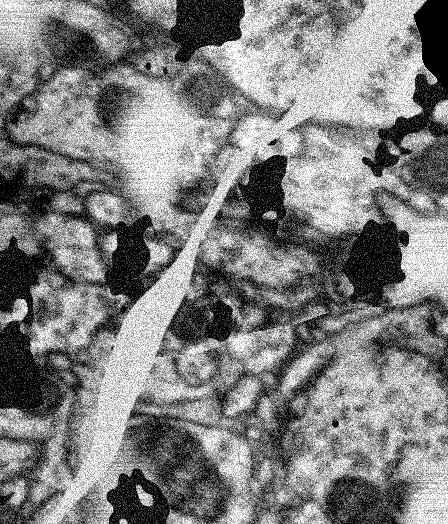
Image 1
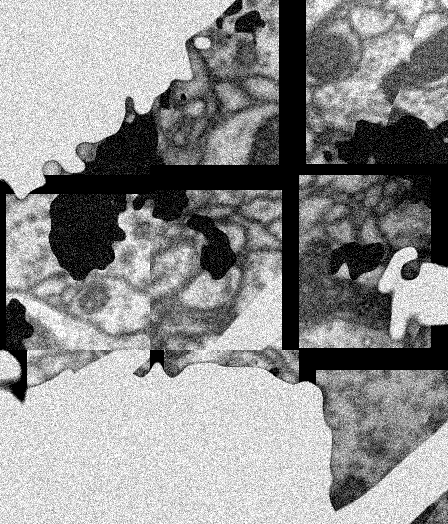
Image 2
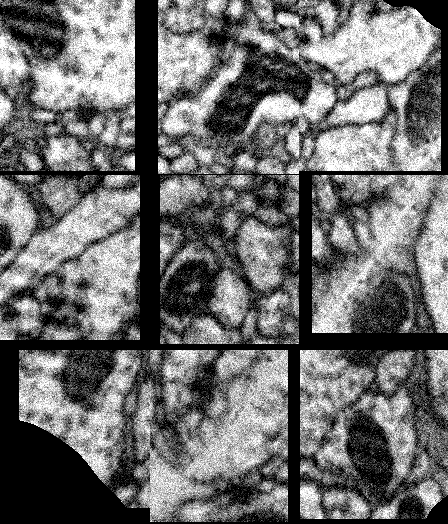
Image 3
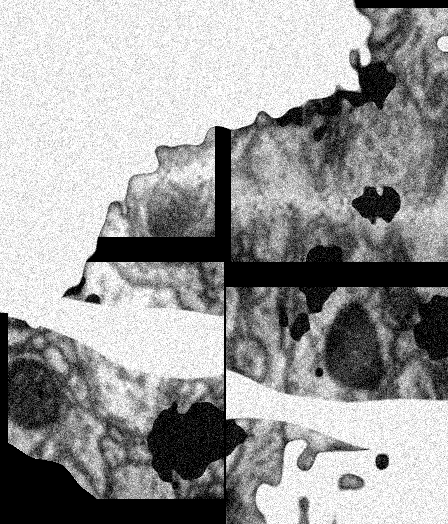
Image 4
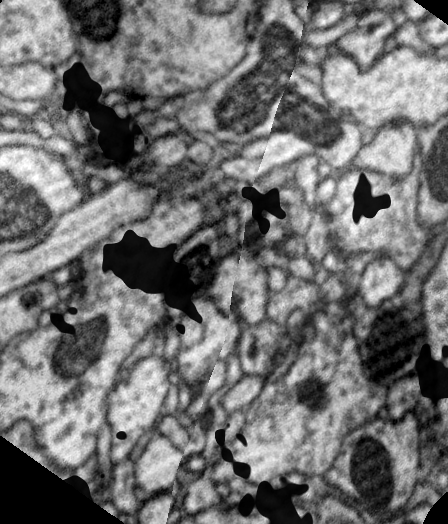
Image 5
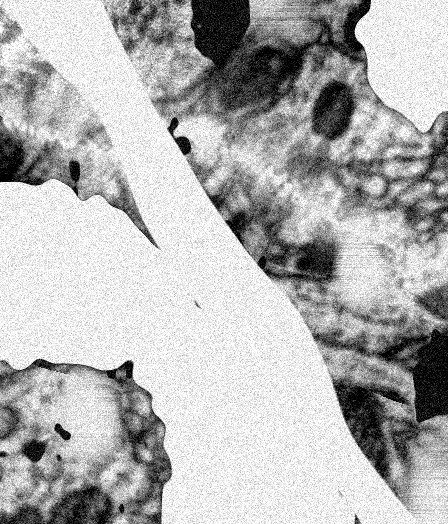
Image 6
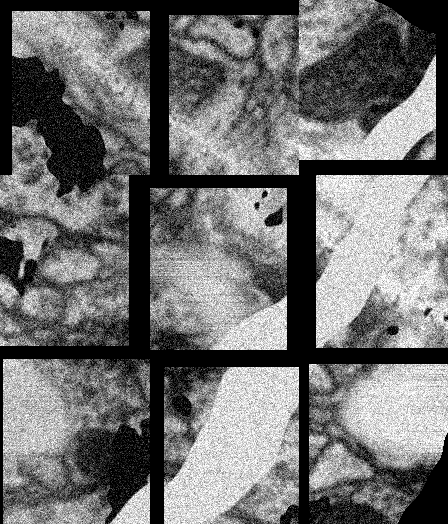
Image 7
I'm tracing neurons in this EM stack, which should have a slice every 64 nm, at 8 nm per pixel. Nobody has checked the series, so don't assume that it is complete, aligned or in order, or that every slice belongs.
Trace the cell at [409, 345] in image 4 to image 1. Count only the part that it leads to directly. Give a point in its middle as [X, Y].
[165, 62]

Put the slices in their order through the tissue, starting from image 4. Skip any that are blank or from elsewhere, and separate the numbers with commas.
4, 1, 7, 2, 6, 5, 3

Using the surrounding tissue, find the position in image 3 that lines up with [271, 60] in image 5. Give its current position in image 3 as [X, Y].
[246, 68]

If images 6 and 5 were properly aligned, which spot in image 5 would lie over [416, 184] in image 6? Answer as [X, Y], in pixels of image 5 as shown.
[208, 440]

